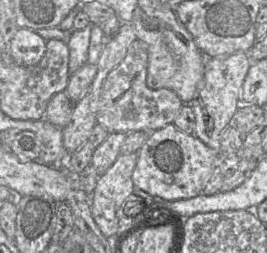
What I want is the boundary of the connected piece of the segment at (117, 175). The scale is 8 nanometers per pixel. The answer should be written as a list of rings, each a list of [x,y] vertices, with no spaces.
[[[138,153],[119,155],[114,164],[99,177],[91,195],[92,216],[105,237],[111,237],[118,231],[118,222],[123,215],[123,204],[133,194],[132,173],[138,160]]]

